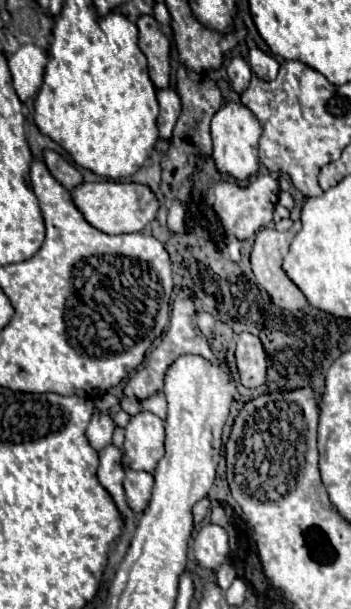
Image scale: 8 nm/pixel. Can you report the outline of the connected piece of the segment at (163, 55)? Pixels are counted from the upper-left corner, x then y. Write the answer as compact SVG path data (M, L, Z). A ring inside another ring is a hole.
M140 16L136 26L140 30L138 46L148 58L150 80L158 90L164 90L170 78L170 40L160 32L154 16Z

